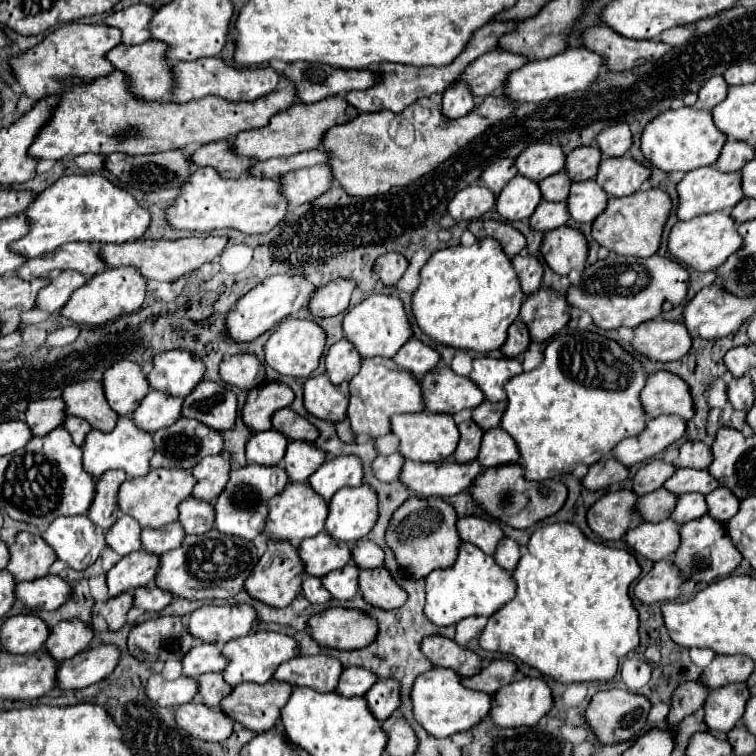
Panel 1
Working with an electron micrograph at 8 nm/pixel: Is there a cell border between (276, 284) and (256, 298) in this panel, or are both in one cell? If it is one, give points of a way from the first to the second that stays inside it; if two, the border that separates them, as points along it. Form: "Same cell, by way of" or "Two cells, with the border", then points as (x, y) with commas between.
Same cell, by way of (266, 292)

